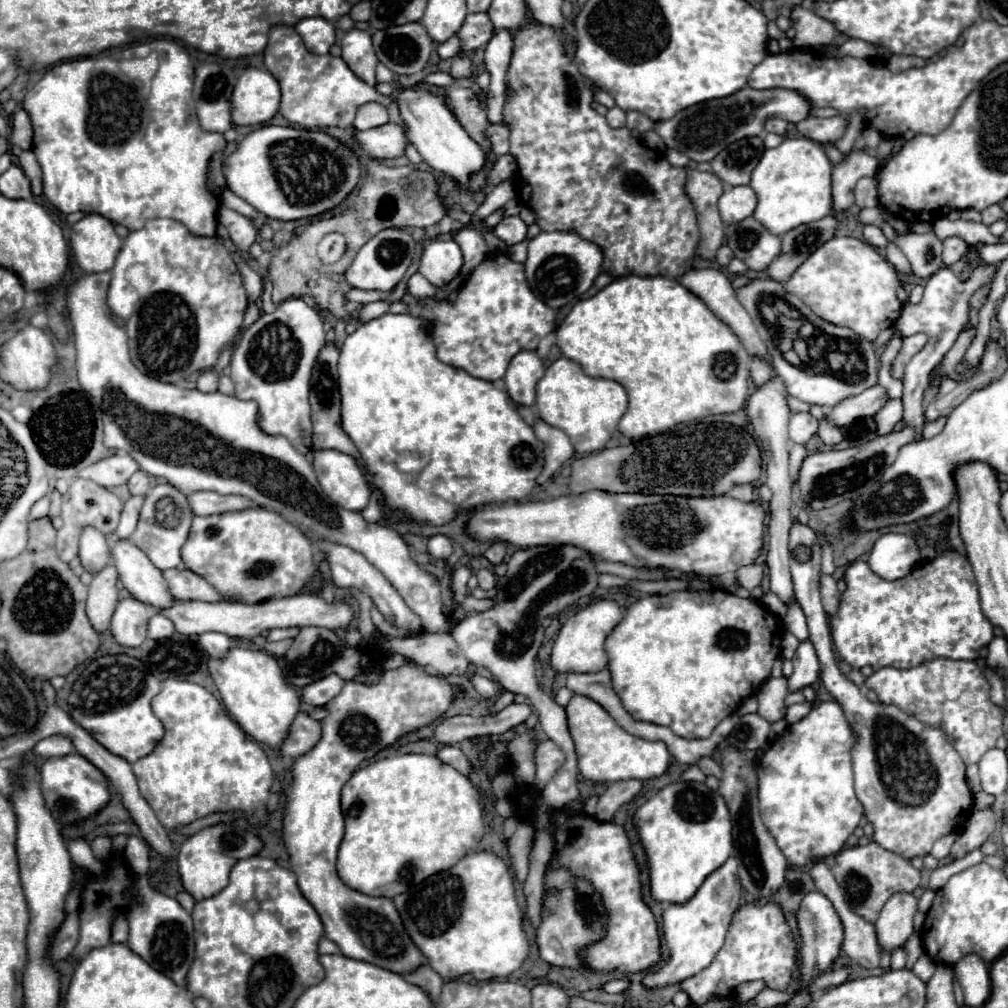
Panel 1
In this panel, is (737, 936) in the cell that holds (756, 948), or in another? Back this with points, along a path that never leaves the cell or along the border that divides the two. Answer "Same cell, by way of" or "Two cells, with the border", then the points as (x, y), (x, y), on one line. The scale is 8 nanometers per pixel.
Same cell, by way of (749, 956)

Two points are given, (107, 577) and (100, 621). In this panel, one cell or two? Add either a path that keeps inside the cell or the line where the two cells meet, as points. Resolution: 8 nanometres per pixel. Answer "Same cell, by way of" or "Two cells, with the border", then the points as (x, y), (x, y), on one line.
Same cell, by way of (101, 582)

